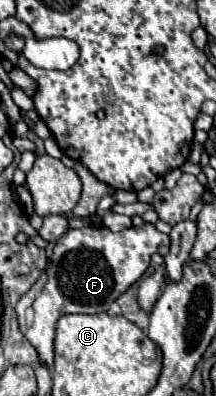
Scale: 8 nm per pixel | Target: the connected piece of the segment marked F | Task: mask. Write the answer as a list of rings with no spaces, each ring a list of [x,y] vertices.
[[[152,223],[120,233],[112,233],[108,227],[82,227],[60,237],[48,267],[16,305],[20,331],[36,347],[40,361],[48,367],[54,363],[56,321],[62,315],[108,311],[112,301],[144,275],[150,265],[150,255],[168,253],[168,249],[170,237],[160,233]]]

